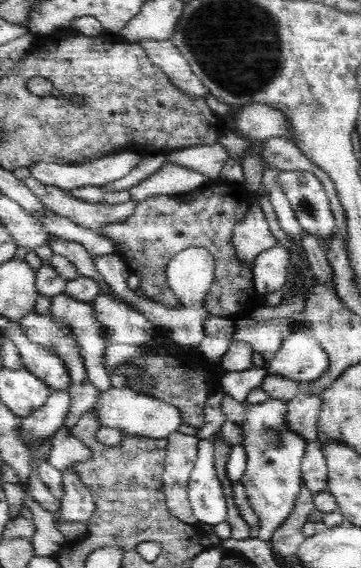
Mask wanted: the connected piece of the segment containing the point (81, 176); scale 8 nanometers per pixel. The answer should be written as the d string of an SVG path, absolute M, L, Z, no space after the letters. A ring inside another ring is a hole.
M123 151L86 163L37 162L29 166L29 170L31 176L39 182L62 189L69 190L84 186L103 187L113 180L127 176L141 162L141 159L139 152Z

